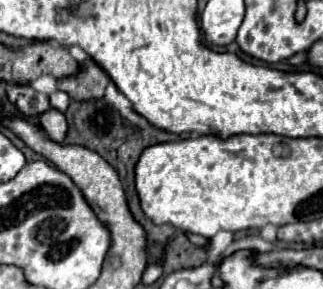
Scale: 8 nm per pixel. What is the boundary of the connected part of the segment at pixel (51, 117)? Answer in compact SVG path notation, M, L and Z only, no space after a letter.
M50 107L48 111L40 113L38 121L40 121L40 125L44 127L44 131L48 133L50 139L54 139L54 141L58 141L58 143L64 141L64 135L66 135L66 129L68 129L68 127L66 127L66 117L64 117L62 111Z

